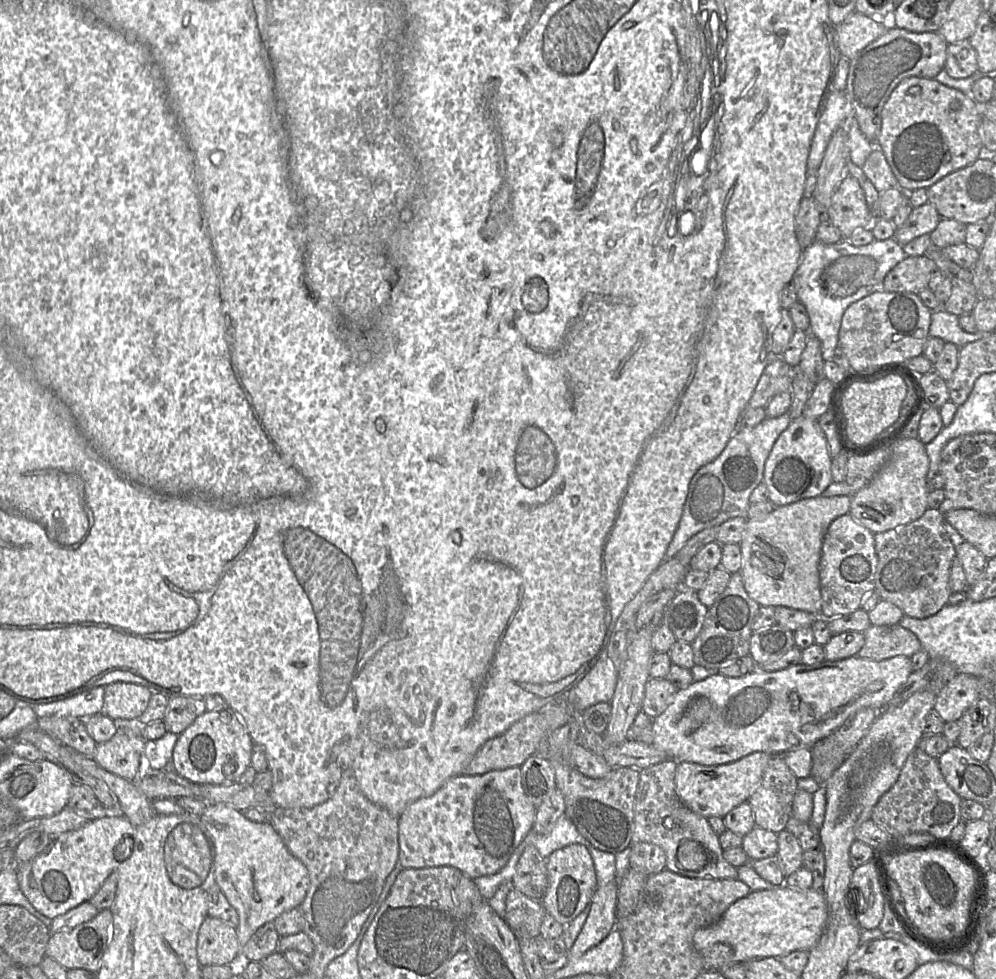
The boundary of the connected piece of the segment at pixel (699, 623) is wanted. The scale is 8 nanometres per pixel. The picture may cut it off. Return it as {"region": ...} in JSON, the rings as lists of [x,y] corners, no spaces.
{"region":[[[680,589],[665,606],[661,617],[661,624],[670,628],[676,641],[692,643],[703,627],[707,612],[708,608],[699,601],[697,591]]]}

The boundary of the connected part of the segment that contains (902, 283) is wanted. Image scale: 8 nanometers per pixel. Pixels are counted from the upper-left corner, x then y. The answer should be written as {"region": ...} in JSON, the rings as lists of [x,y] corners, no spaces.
{"region":[[[926,255],[907,256],[899,262],[884,278],[885,292],[919,294],[928,288],[930,275],[936,265]]]}

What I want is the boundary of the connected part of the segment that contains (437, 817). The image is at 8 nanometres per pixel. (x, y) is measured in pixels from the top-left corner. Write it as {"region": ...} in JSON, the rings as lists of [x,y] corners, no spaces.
{"region":[[[520,767],[491,770],[482,775],[458,775],[448,779],[433,795],[409,804],[399,818],[398,861],[404,868],[450,866],[471,879],[501,870],[532,830],[536,807],[525,795]]]}

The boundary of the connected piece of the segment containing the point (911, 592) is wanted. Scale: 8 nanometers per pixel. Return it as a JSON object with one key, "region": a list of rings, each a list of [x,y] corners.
{"region":[[[928,508],[917,520],[874,534],[878,564],[875,591],[881,600],[893,603],[904,616],[923,619],[940,611],[952,594],[950,567],[956,557],[955,547],[942,526],[944,514]]]}

